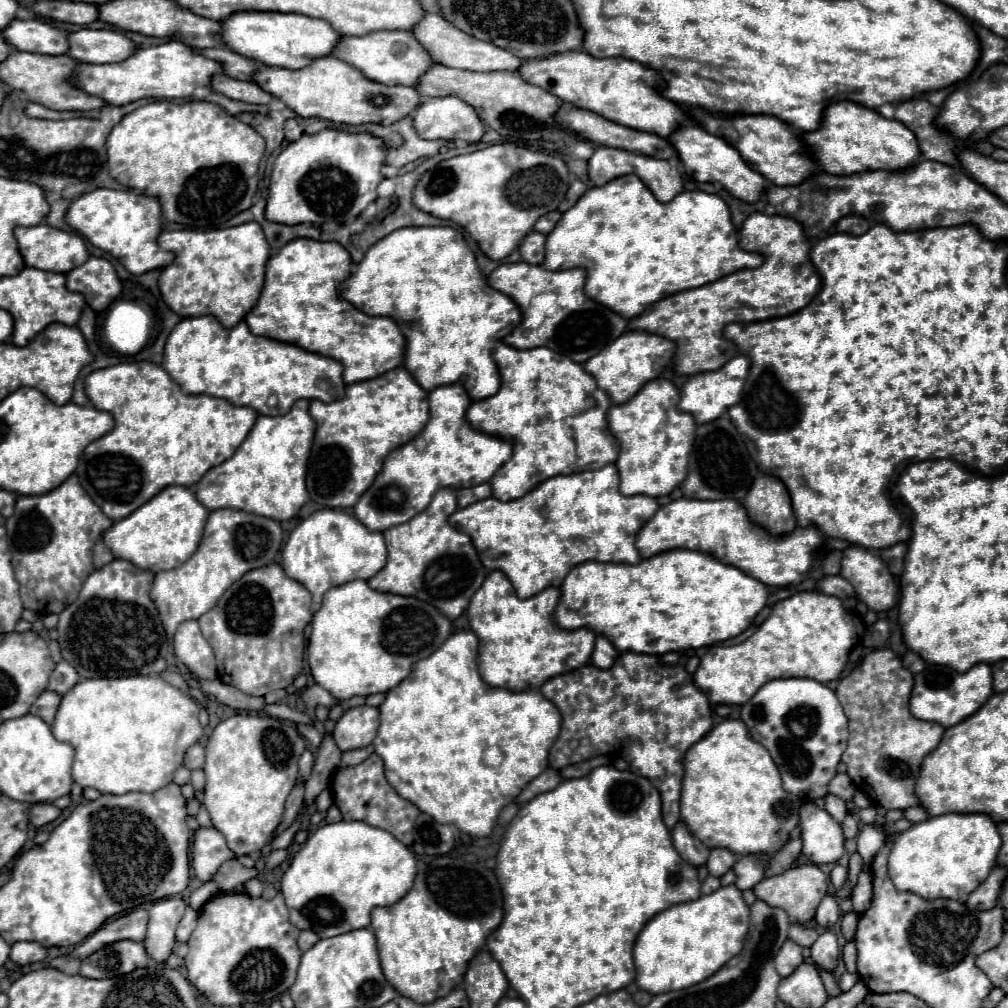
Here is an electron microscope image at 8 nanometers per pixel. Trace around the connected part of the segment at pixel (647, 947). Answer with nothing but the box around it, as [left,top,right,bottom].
[634,885,750,995]

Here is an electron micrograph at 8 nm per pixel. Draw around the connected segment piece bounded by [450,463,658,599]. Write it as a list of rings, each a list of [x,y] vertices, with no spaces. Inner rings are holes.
[[[614,463],[604,465],[596,471],[580,471],[572,475],[556,475],[538,483],[524,497],[514,501],[498,501],[494,497],[476,501],[464,509],[458,509],[450,517],[450,525],[458,531],[464,531],[472,537],[474,545],[484,553],[482,563],[488,569],[498,569],[508,575],[516,593],[526,599],[550,585],[560,585],[568,575],[570,567],[582,561],[612,561],[612,563],[640,563],[642,555],[638,553],[634,541],[640,527],[658,511],[658,501],[648,495],[626,497],[618,491],[618,469]]]

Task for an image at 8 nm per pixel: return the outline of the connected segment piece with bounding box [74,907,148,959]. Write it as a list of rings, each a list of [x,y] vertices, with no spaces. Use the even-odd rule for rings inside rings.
[[[138,907],[138,909],[130,911],[130,913],[102,925],[96,933],[92,933],[86,941],[82,941],[74,949],[74,955],[86,959],[88,955],[102,949],[104,945],[110,945],[110,943],[122,941],[122,939],[144,941],[146,939],[146,929],[148,929],[148,911]]]

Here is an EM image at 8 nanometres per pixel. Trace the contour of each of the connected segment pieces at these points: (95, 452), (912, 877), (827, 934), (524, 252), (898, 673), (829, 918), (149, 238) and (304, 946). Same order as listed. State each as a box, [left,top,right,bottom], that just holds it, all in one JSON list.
[[76,361,258,519],[888,813,1002,901],[810,931,838,971],[520,231,546,265],[836,649,944,809],[814,895,840,929],[66,188,174,275],[298,931,320,951]]

